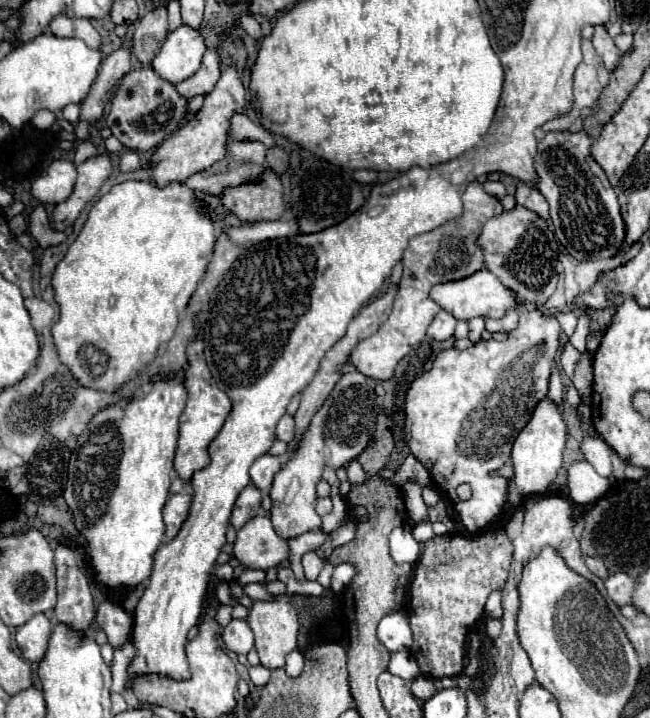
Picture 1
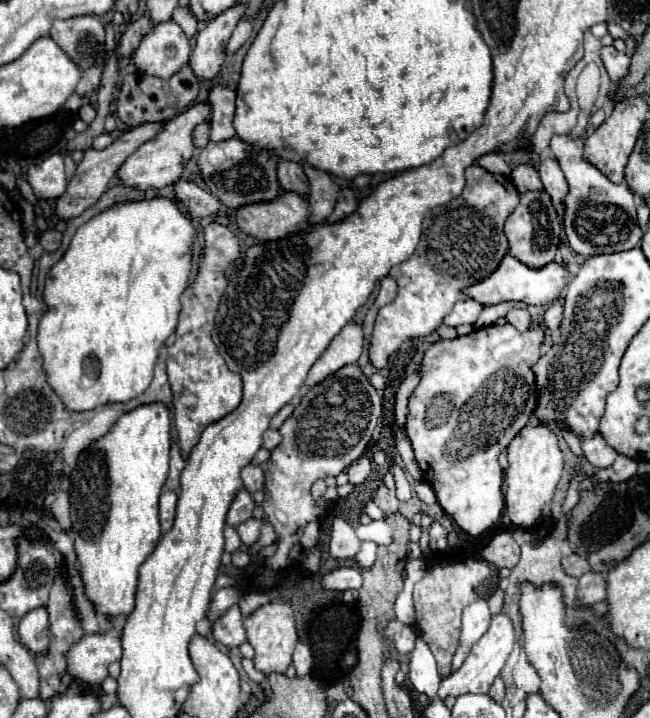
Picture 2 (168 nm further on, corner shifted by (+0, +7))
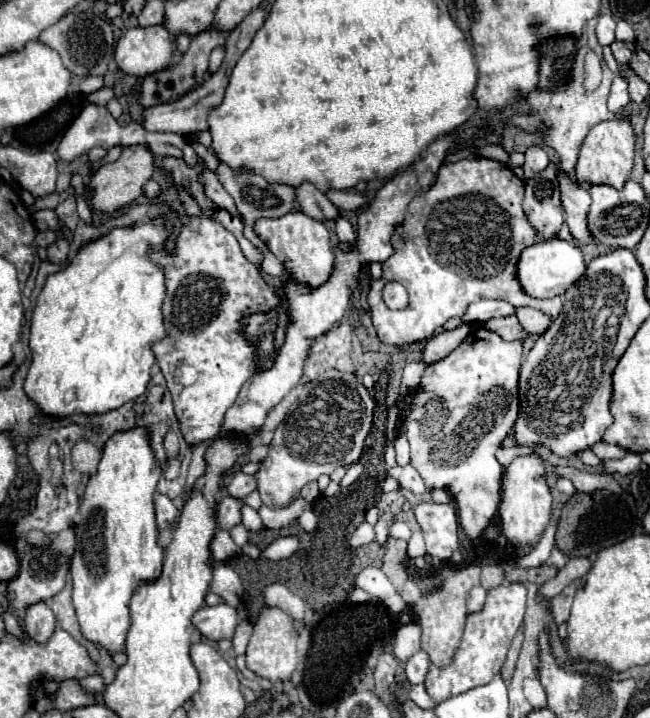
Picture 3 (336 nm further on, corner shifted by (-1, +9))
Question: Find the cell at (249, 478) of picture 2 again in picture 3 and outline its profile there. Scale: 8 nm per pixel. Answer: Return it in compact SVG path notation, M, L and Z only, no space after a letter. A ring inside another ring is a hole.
M238 470L232 476L232 480L228 482L226 490L228 490L230 496L238 496L238 500L244 500L250 492L256 490L256 478L250 476L250 474L244 474L242 470Z

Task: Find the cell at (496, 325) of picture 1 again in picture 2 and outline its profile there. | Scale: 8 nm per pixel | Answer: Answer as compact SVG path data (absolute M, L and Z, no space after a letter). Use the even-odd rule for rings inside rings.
M513 308L513 310L507 312L505 318L507 318L507 322L513 324L517 330L529 330L529 326L531 326L531 314L529 314L527 308L525 308L525 310Z

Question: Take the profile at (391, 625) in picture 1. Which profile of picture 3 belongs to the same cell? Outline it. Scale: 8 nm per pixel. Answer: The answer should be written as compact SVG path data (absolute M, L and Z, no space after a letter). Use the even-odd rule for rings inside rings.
M404 624L396 632L394 642L394 656L400 662L406 662L414 652L420 650L420 626L418 624Z

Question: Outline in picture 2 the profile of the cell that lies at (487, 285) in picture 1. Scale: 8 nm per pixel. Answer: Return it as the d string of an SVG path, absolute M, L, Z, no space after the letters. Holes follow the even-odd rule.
M505 256L503 262L499 264L499 268L483 282L475 284L475 286L469 286L465 290L467 296L475 298L477 302L481 304L497 304L497 302L505 302L505 300L521 300L529 306L545 306L545 304L551 304L553 300L557 300L567 284L567 276L569 276L569 270L565 264L561 262L549 262L537 270L525 266L523 262L517 262L517 258L513 256Z

